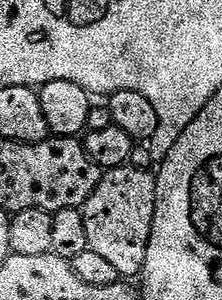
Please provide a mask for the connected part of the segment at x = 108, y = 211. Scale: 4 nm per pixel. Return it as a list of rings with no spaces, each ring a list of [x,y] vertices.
[[[128,165],[106,170],[95,193],[91,193],[85,203],[83,210],[89,250],[101,254],[117,270],[118,276],[140,276],[147,257],[156,204],[157,181],[154,172]]]

